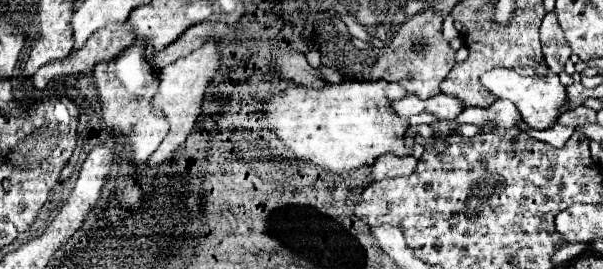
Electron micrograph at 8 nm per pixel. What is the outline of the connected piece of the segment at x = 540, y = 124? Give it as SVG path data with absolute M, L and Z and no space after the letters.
M497 66L489 72L485 72L481 78L479 78L481 86L485 90L489 90L495 98L499 100L511 100L523 120L531 126L531 128L537 128L537 130L547 130L551 128L551 124L559 118L559 112L557 108L565 104L565 86L559 82L559 76L549 72L547 76L519 76L515 70L511 68L505 68L505 66Z

